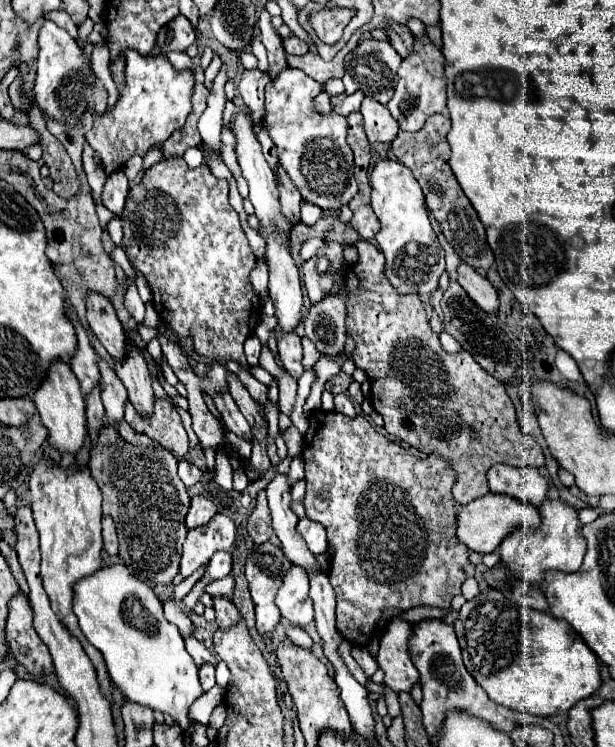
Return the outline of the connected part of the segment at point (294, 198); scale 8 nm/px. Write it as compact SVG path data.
M279 167L279 175L281 175L281 183L279 183L279 193L281 193L281 207L285 217L291 221L293 217L299 221L299 205L301 205L301 195L299 191L293 187L293 183L287 179L285 171Z

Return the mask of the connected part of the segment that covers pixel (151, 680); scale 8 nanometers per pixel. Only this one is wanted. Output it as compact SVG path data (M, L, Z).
M123 563L103 567L75 585L73 611L87 641L103 653L111 681L123 697L161 711L163 715L171 715L173 721L187 731L189 707L203 695L203 689L197 665L187 653L179 629L165 619L163 605L153 589L133 577Z

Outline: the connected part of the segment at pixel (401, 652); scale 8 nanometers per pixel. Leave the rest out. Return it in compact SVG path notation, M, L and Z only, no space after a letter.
M391 619L381 637L381 647L377 653L379 667L385 671L383 683L397 695L411 693L413 685L419 683L421 679L417 667L411 661L409 635L411 635L409 623L401 619Z

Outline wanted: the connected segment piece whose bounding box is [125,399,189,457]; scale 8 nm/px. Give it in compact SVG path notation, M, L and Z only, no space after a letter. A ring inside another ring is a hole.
M155 399L155 413L149 417L149 421L141 419L137 415L135 407L131 403L127 403L125 421L137 433L143 433L143 435L151 437L153 441L161 443L165 449L169 449L169 451L173 451L181 457L189 449L189 439L187 439L187 433L183 429L183 423L179 419L179 413L175 411L175 407L169 401Z

